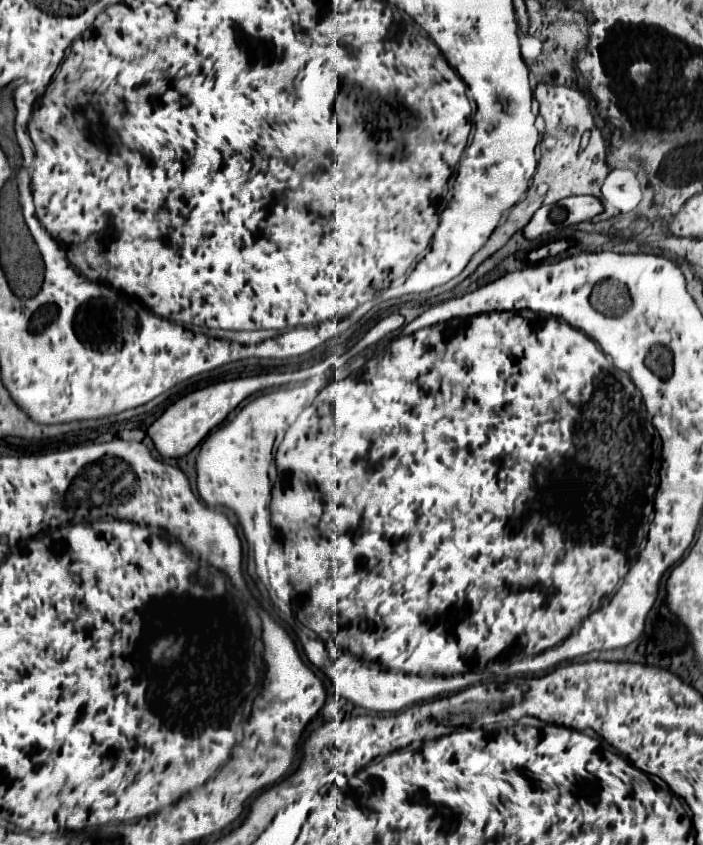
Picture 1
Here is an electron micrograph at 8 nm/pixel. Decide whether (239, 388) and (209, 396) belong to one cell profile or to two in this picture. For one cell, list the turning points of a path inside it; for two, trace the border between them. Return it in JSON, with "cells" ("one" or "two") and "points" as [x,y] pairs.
{"cells":"one","points":[[228,385]]}

